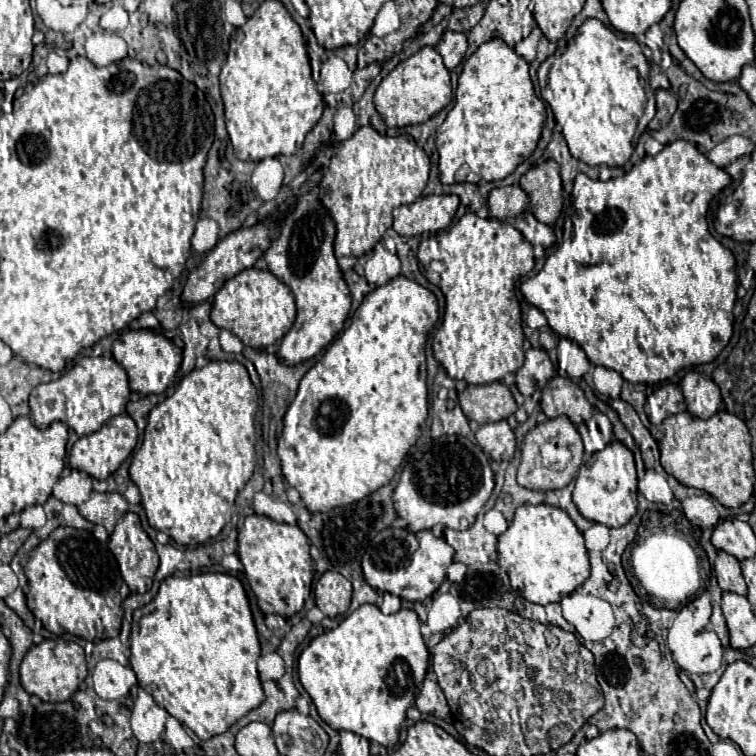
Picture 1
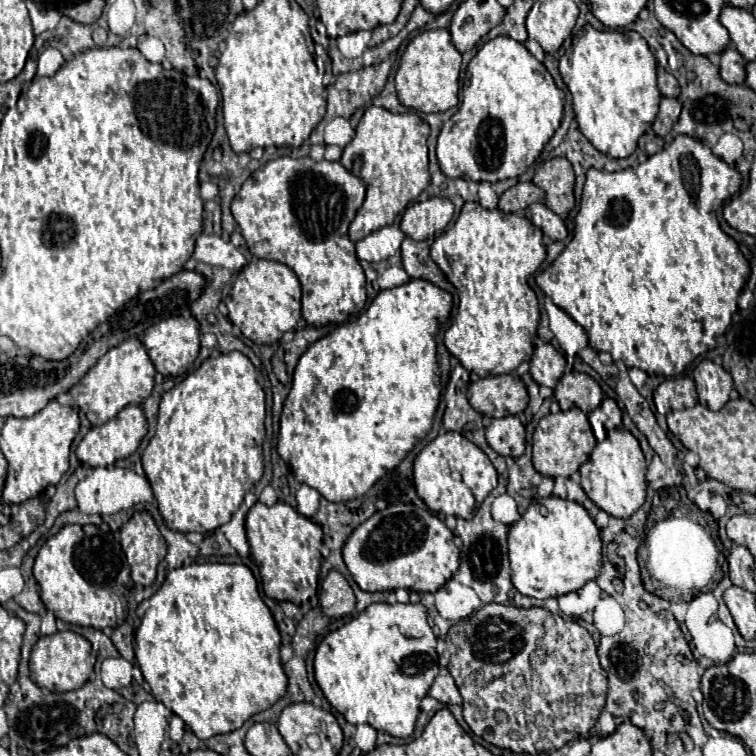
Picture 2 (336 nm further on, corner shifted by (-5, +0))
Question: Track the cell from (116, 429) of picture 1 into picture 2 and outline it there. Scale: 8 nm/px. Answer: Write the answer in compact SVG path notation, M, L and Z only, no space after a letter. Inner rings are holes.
M136 404L126 406L122 412L118 412L116 418L112 418L110 422L102 424L102 426L94 426L88 430L88 434L82 438L82 442L76 448L76 454L80 458L80 462L90 464L90 466L110 466L116 460L128 458L140 444L140 440L146 436L148 426L146 426L146 416L144 410Z

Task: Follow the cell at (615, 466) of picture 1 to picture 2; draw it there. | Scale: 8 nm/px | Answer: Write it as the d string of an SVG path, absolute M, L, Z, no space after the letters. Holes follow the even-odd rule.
M616 428L608 432L606 440L600 442L590 458L580 466L580 474L580 484L588 498L610 516L628 518L646 500L646 460L638 440L626 428Z

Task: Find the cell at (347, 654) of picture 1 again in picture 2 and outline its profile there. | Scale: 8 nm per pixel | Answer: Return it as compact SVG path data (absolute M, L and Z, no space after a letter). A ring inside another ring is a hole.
M370 604L362 614L358 614L356 618L352 618L350 622L346 622L342 628L330 632L318 646L316 650L316 658L314 658L314 676L318 686L322 688L324 696L330 700L330 704L350 722L350 724L372 724L378 732L388 732L392 736L398 738L410 738L420 714L420 700L428 694L434 678L438 676L438 654L436 654L436 636L426 620L426 608L422 604Z

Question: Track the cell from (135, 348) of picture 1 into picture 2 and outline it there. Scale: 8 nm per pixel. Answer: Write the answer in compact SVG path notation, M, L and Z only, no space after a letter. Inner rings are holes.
M172 316L148 328L142 342L164 376L180 376L190 368L200 350L200 328L194 316Z

